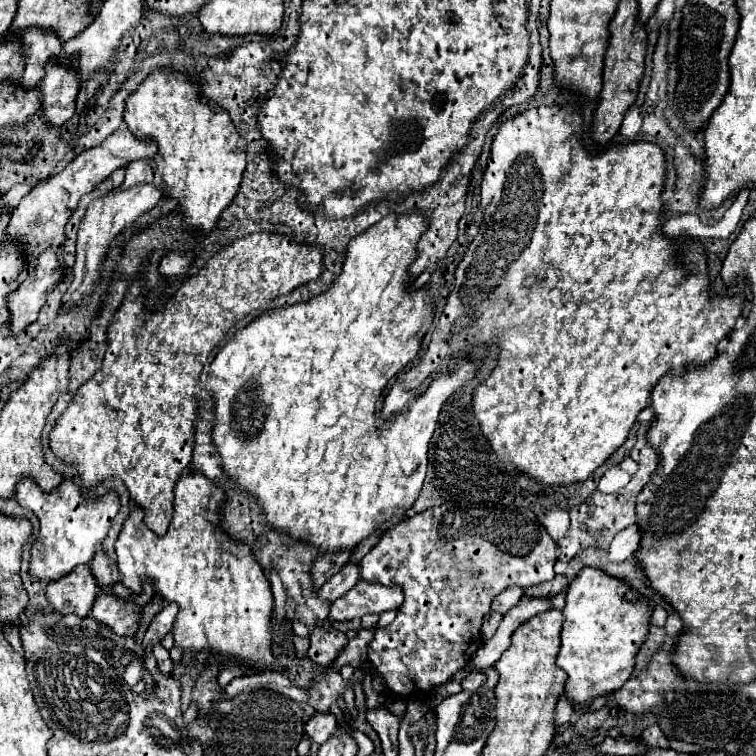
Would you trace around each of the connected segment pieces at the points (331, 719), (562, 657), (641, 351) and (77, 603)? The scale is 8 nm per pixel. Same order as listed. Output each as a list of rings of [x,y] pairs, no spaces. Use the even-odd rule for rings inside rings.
[[[316,713],[308,723],[306,723],[306,735],[316,741],[318,745],[322,745],[324,741],[328,741],[330,737],[334,737],[338,731],[338,721],[334,715],[322,715]]]
[[[592,567],[580,571],[568,585],[566,605],[562,609],[562,647],[556,663],[568,673],[564,695],[570,705],[582,705],[596,697],[610,695],[620,689],[634,671],[634,657],[646,641],[652,609],[644,601],[626,601],[626,591],[628,585],[624,581]]]
[[[566,105],[566,107],[534,107],[534,109],[528,109],[528,111],[524,111],[524,113],[520,113],[520,115],[512,117],[512,119],[504,121],[504,123],[500,125],[500,129],[498,129],[498,135],[494,137],[492,151],[490,151],[490,159],[488,159],[488,167],[486,167],[484,179],[482,179],[480,207],[482,207],[484,219],[482,219],[482,225],[480,225],[480,235],[474,237],[474,241],[468,245],[468,249],[466,249],[466,253],[464,253],[464,259],[462,259],[462,261],[458,263],[458,267],[456,267],[454,289],[450,291],[450,295],[448,295],[448,299],[446,299],[446,307],[444,307],[444,311],[442,311],[442,315],[440,315],[440,321],[438,321],[438,325],[434,327],[432,341],[430,341],[430,345],[428,345],[426,355],[422,357],[422,361],[420,361],[414,369],[408,369],[398,381],[402,383],[402,379],[414,379],[414,381],[424,381],[424,385],[428,385],[428,383],[432,381],[432,377],[444,367],[446,361],[458,357],[458,355],[456,355],[458,351],[470,349],[470,347],[474,347],[474,345],[478,345],[478,343],[496,343],[498,349],[500,349],[500,351],[498,351],[498,365],[496,365],[496,369],[490,373],[490,377],[488,377],[482,385],[478,385],[478,387],[474,389],[474,395],[472,395],[472,411],[474,411],[474,415],[476,415],[476,419],[478,419],[478,423],[480,423],[480,429],[482,429],[482,435],[484,435],[486,443],[490,445],[490,449],[492,449],[500,459],[510,461],[520,473],[532,477],[536,483],[542,483],[542,485],[570,485],[570,483],[586,481],[586,479],[592,475],[592,471],[598,469],[598,467],[600,467],[600,465],[602,465],[602,463],[604,463],[604,461],[606,461],[606,459],[608,459],[608,457],[610,457],[610,455],[612,455],[612,453],[628,439],[628,431],[630,431],[630,427],[634,425],[636,415],[648,405],[648,401],[650,401],[650,391],[652,391],[652,387],[658,383],[658,379],[660,379],[662,375],[666,375],[666,373],[684,373],[684,369],[690,367],[690,365],[706,365],[710,359],[714,359],[716,353],[718,353],[718,343],[734,329],[736,319],[742,315],[742,295],[736,295],[736,297],[710,297],[710,289],[708,289],[710,279],[708,279],[708,273],[706,273],[706,259],[704,259],[704,255],[702,255],[704,249],[700,247],[700,243],[692,243],[692,245],[686,249],[686,251],[688,251],[688,255],[686,255],[686,259],[684,259],[684,261],[686,261],[686,267],[674,267],[674,265],[676,265],[674,255],[672,255],[672,253],[674,253],[674,245],[670,245],[670,241],[664,239],[662,233],[660,233],[660,229],[658,229],[660,217],[662,217],[662,201],[660,201],[662,185],[664,185],[664,153],[662,153],[662,149],[660,149],[658,145],[652,145],[652,143],[646,143],[646,141],[638,141],[638,143],[628,143],[628,145],[624,145],[624,147],[612,147],[612,149],[608,149],[604,155],[590,157],[590,155],[586,153],[586,149],[582,147],[582,117],[580,117],[580,115],[576,113],[576,109],[570,107],[570,105]],[[516,245],[532,245],[532,249],[530,249],[530,253],[528,253],[528,259],[526,259],[524,265],[520,265],[520,267],[518,267],[518,263],[516,263]]]
[[[74,569],[70,577],[62,577],[54,585],[48,585],[46,599],[52,607],[52,613],[58,615],[80,615],[88,617],[96,601],[96,581],[90,569]]]

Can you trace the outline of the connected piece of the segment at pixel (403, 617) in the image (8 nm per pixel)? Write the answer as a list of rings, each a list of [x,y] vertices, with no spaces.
[[[442,505],[404,519],[402,525],[388,529],[358,563],[362,581],[398,585],[404,591],[404,603],[396,611],[396,619],[374,633],[368,647],[370,663],[398,697],[428,699],[474,657],[482,641],[482,623],[494,597],[512,585],[524,589],[554,579],[554,563],[556,543],[530,509],[458,509]]]

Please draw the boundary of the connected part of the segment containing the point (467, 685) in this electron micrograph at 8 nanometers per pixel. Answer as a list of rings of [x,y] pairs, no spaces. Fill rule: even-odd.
[[[470,673],[464,681],[462,681],[462,689],[466,691],[476,691],[486,683],[486,675],[484,673]]]

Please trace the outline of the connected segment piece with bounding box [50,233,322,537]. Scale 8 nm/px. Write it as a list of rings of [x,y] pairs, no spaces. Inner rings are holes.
[[[252,233],[250,237],[242,237],[242,241],[234,241],[234,245],[228,245],[226,249],[220,249],[206,265],[204,269],[200,269],[196,275],[192,275],[180,289],[178,293],[164,305],[162,311],[156,311],[156,313],[148,313],[142,309],[142,281],[134,281],[130,287],[128,287],[128,293],[124,297],[124,303],[122,307],[118,309],[118,313],[114,315],[110,327],[108,327],[108,351],[104,355],[104,363],[102,363],[102,369],[92,377],[88,379],[80,389],[78,393],[74,395],[72,403],[68,405],[68,409],[62,413],[62,417],[56,421],[54,429],[50,431],[50,449],[52,453],[56,455],[58,461],[64,461],[72,467],[76,467],[84,487],[94,487],[98,483],[102,483],[104,479],[110,479],[110,477],[118,477],[124,481],[126,489],[130,491],[130,499],[146,513],[146,525],[162,537],[162,533],[168,531],[168,525],[170,525],[170,519],[172,519],[172,491],[178,483],[178,479],[182,477],[182,473],[186,471],[186,465],[190,465],[190,453],[192,453],[192,445],[194,445],[194,413],[196,413],[196,383],[198,383],[198,377],[200,377],[200,371],[206,363],[206,359],[210,357],[212,349],[218,347],[218,343],[224,339],[224,335],[228,333],[230,327],[234,327],[244,315],[252,313],[252,311],[258,311],[262,309],[268,301],[272,301],[274,297],[280,297],[280,295],[288,295],[292,293],[296,287],[300,285],[306,285],[308,281],[312,281],[314,277],[318,277],[322,273],[322,251],[316,249],[316,247],[306,247],[306,245],[296,245],[294,241],[290,241],[288,237],[282,237],[278,233]]]

